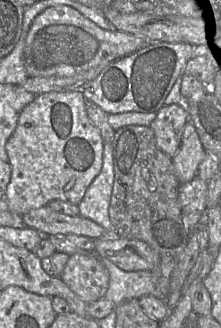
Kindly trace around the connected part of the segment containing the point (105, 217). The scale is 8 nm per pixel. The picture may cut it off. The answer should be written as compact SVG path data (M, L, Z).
M104 142L102 168L78 203L79 215L103 227L114 235L109 218L109 205L114 183L113 151L111 143Z

